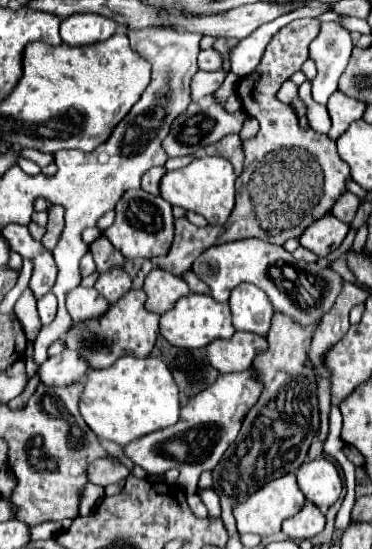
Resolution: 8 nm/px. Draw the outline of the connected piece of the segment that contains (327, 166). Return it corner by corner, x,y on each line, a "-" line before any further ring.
293,20
271,38
255,72
241,78
237,96
241,96
243,110
259,120
261,130
257,136
241,142
245,168
237,178
237,204
225,226
199,228
193,226
187,218
177,218
171,252
157,260
161,270
183,276
207,248
233,240
261,238
265,242
285,244
285,240
299,238
307,226
311,226
321,216
327,216
339,196
347,192
347,180
351,180
351,172
349,166
341,160
335,142
327,134
301,128
291,106
277,100
277,90
281,84
289,80
309,58
307,46
317,34
319,20

